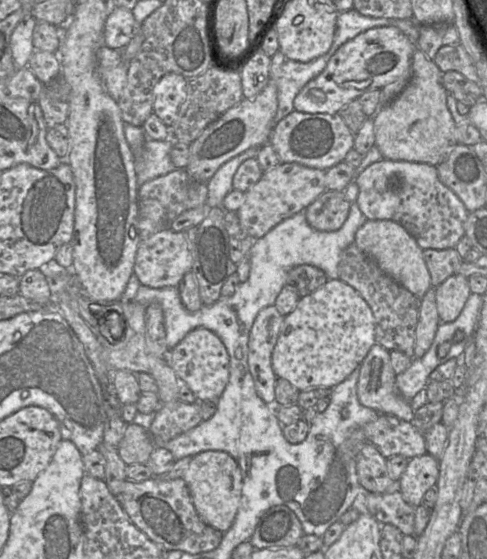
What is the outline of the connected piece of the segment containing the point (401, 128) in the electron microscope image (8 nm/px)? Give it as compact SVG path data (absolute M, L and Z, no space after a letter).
M418 48L415 49L412 59L411 59L411 77L403 89L403 91L388 105L381 107L375 113L374 116L367 116L372 117L374 123L374 132L375 132L375 146L379 149L384 159L392 160L392 161L408 161L408 162L418 162L418 163L426 163L432 166L438 166L442 162L446 160L450 152L453 150L454 146L458 144L454 137L454 130L455 130L455 122L449 112L447 105L446 105L446 98L447 98L447 90L442 85L442 71L438 68L438 66L434 63L433 60L428 59L425 54Z

